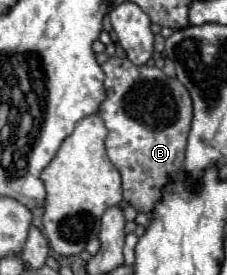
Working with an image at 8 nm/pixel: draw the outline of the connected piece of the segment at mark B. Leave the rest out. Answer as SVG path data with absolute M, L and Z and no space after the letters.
M109 57L103 65L105 71L105 91L107 97L99 107L99 115L105 121L105 127L109 129L109 135L105 139L105 149L109 161L117 167L123 179L123 199L137 211L137 213L149 213L153 205L161 197L161 187L165 185L167 177L183 169L185 159L185 141L189 137L191 121L193 121L193 103L189 97L189 91L175 79L169 79L161 69L157 67L135 67L127 57Z

